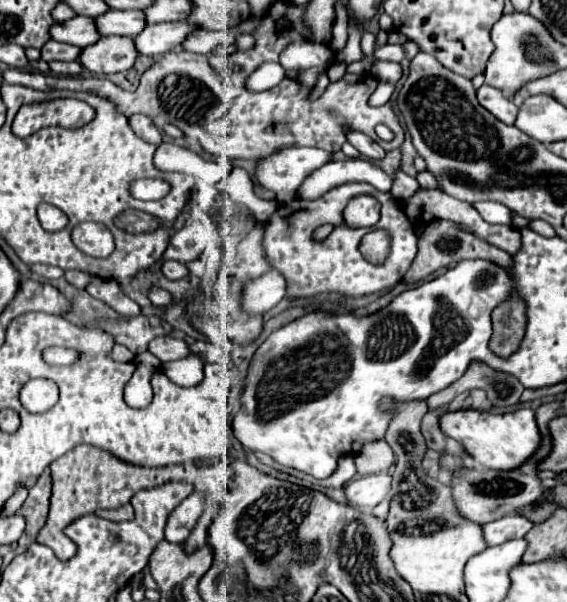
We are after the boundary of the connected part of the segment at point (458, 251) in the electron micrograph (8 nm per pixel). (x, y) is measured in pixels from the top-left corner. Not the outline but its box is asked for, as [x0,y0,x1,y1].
[404,221,512,283]

